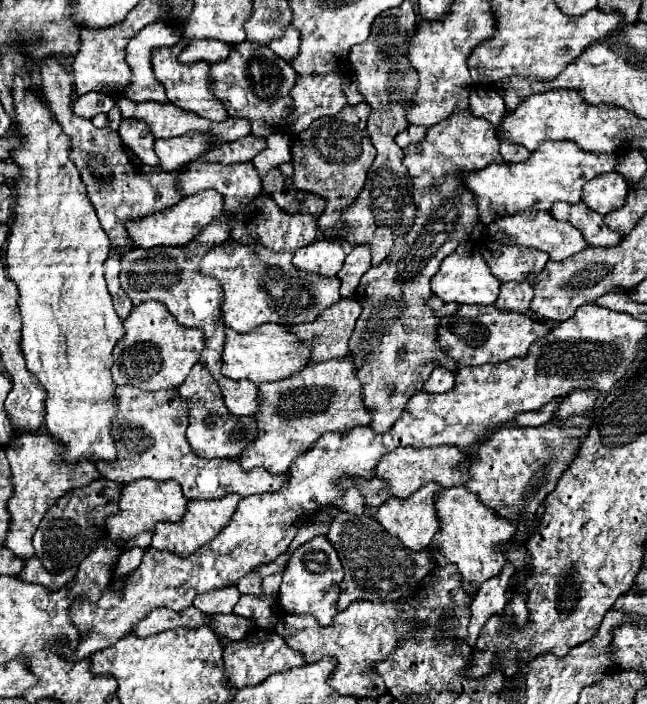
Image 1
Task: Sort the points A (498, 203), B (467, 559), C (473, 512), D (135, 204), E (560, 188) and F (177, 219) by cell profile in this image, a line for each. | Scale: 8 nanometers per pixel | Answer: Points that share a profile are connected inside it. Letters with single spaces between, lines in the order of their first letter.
A E
B C
D
F

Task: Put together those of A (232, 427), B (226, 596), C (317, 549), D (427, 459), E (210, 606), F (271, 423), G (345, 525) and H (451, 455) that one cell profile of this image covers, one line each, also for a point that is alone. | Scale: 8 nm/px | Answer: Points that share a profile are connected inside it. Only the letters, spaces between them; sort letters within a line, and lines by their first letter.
A
B E
C
D H
F
G

